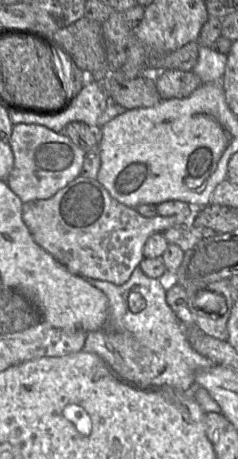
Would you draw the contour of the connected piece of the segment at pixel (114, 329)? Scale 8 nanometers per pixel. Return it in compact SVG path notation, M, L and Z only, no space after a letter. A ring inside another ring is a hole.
M138 265L129 279L121 285L98 279L85 279L107 296L108 308L104 327L87 332L83 351L97 354L119 376L138 386L169 387L179 392L184 392L189 388L193 391L193 395L195 390L202 388L195 383L196 372L215 364L191 347L185 334L185 324L179 320L168 305L166 284L163 285L160 278L148 277Z

